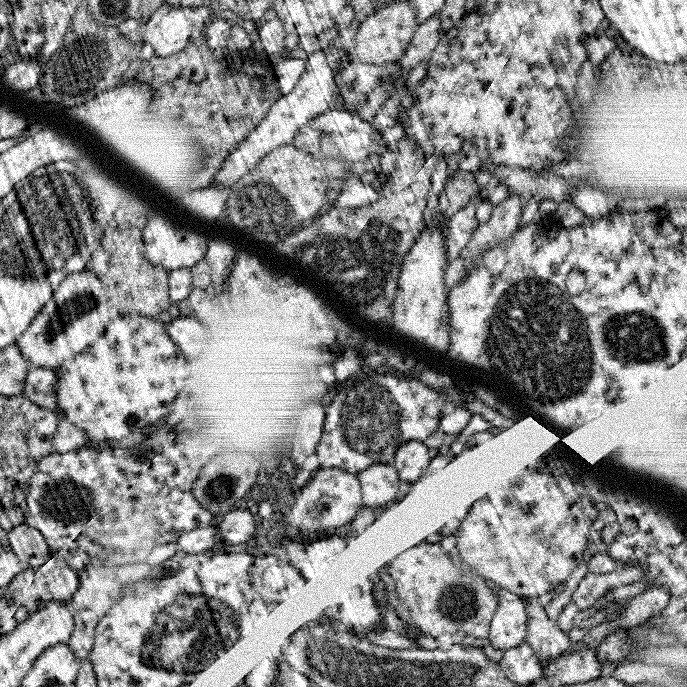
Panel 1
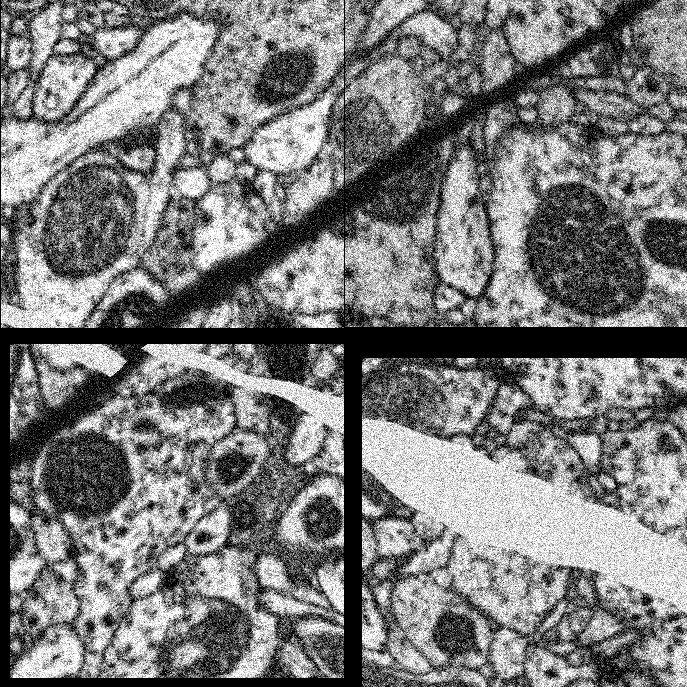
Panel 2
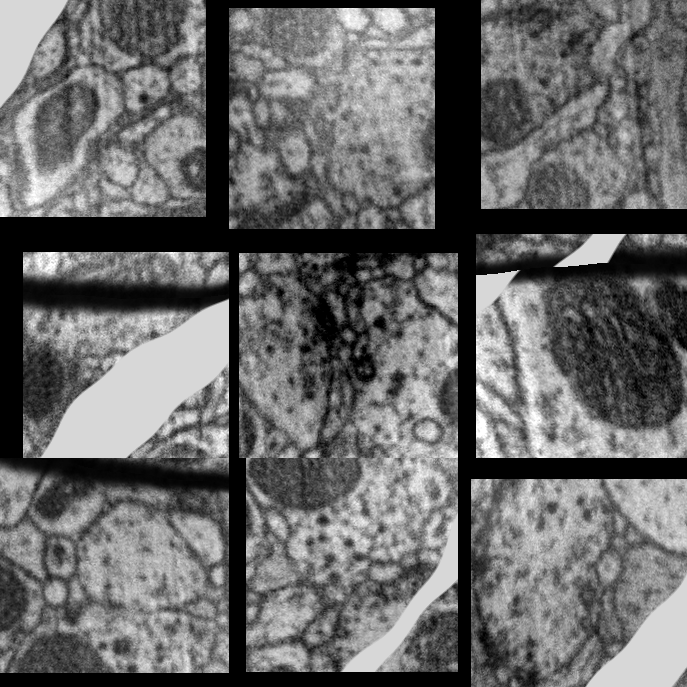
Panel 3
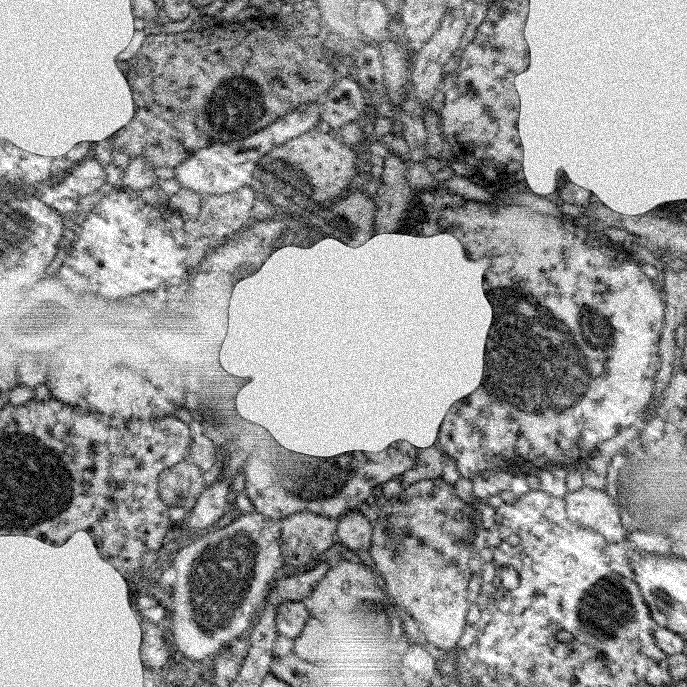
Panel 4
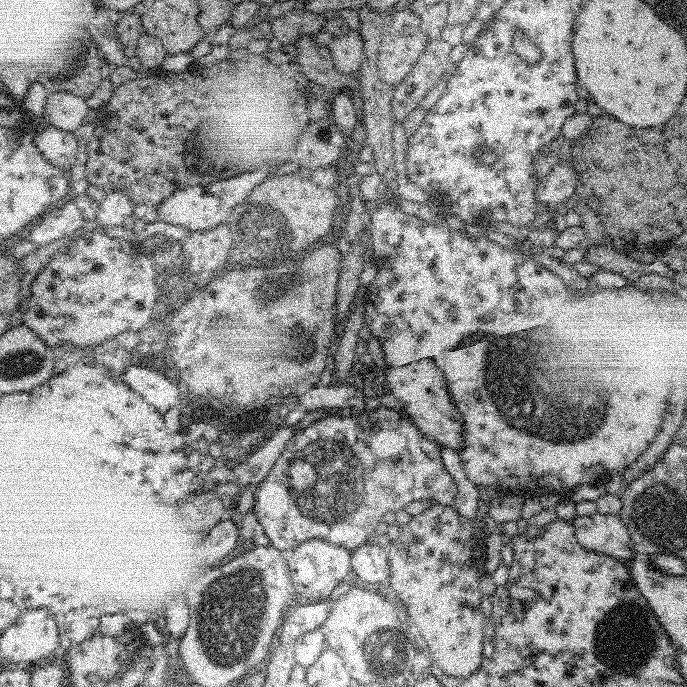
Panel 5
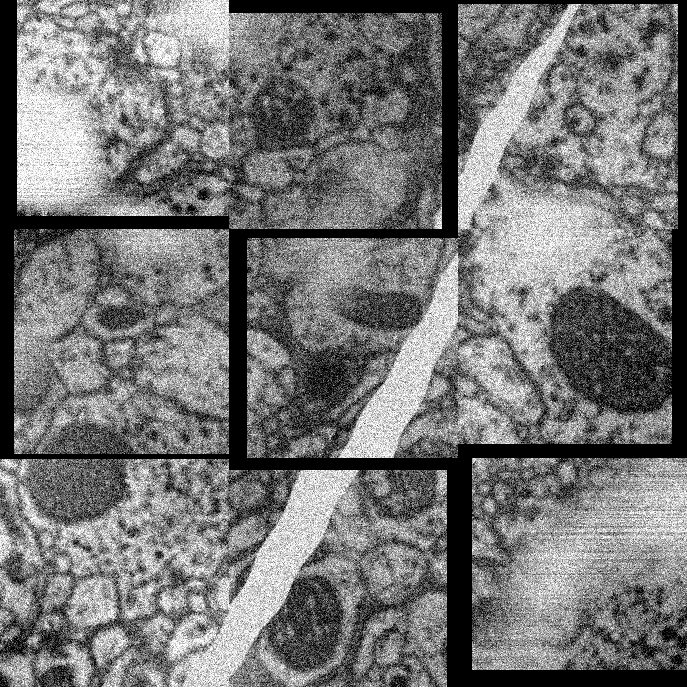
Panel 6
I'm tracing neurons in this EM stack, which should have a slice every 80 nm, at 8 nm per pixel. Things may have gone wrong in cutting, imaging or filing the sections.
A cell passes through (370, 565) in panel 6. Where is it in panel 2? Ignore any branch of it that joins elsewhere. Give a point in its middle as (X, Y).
(396, 539)

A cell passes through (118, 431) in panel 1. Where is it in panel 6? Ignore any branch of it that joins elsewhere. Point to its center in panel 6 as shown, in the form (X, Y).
(192, 362)

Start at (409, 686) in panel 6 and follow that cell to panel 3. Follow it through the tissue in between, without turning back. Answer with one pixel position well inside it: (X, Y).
(150, 190)

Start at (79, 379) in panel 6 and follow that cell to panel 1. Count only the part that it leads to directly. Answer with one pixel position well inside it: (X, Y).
(6, 372)

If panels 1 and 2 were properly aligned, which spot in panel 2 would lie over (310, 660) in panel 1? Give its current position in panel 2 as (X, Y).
(310, 645)

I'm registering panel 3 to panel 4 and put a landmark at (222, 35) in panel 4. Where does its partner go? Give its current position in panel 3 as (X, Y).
(486, 31)

